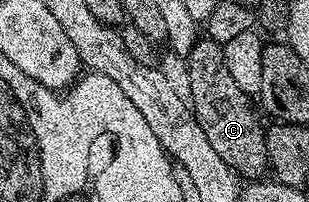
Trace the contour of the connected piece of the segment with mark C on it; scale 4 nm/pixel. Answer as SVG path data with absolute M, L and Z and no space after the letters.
M202 36L199 37L198 41L195 42L192 49L190 49L190 53L185 55L184 62L186 62L186 78L190 81L190 94L188 93L188 101L194 111L194 115L196 116L196 120L200 124L200 128L204 128L204 136L208 136L208 141L211 142L212 147L216 150L216 153L222 160L224 160L225 164L230 166L230 169L234 171L234 173L243 178L250 178L246 180L254 180L259 176L265 175L262 173L267 173L268 163L266 161L266 130L264 129L264 125L262 126L262 122L258 119L259 111L256 109L254 111L254 106L252 103L251 95L246 94L241 90L238 85L236 85L236 80L232 77L232 72L228 72L228 63L224 61L224 45L223 43L217 42L216 40L212 40L211 38Z

